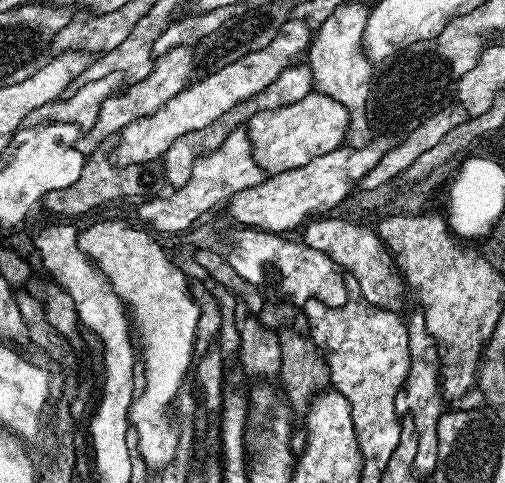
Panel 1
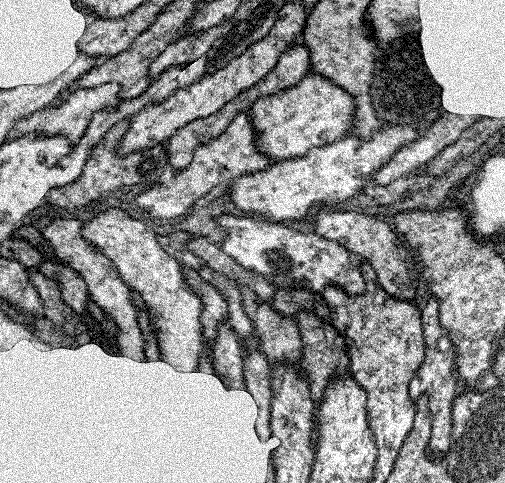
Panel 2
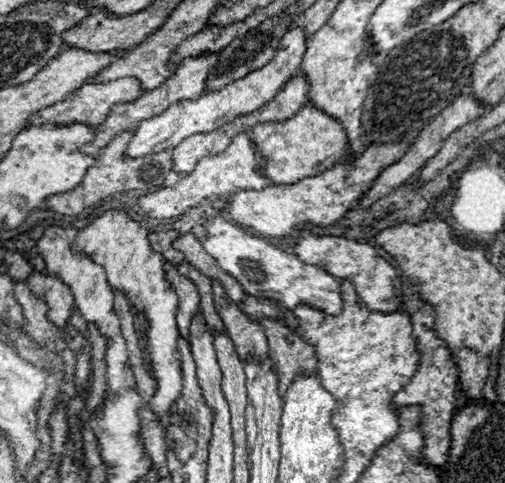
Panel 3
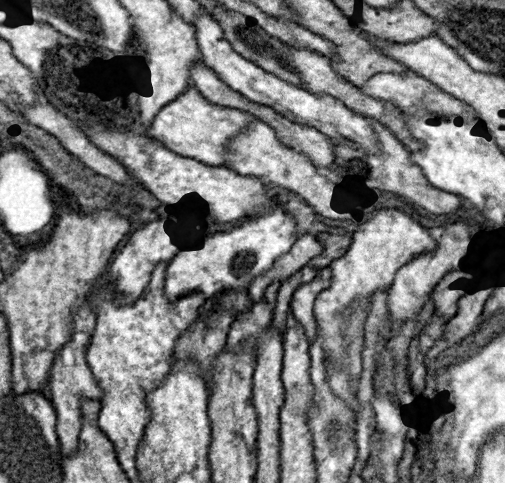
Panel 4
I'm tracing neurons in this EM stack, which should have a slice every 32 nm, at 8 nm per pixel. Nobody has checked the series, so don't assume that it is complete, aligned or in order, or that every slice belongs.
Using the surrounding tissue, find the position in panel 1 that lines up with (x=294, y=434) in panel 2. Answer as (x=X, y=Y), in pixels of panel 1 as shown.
(x=273, y=442)

